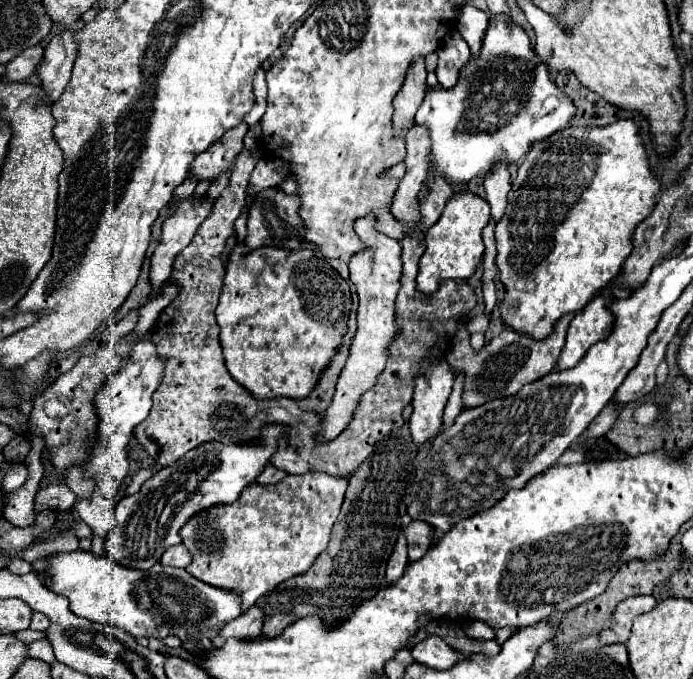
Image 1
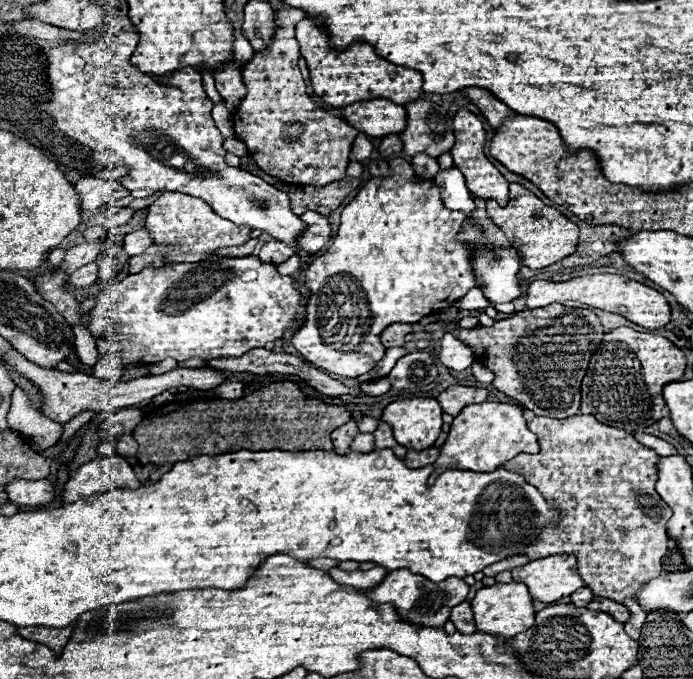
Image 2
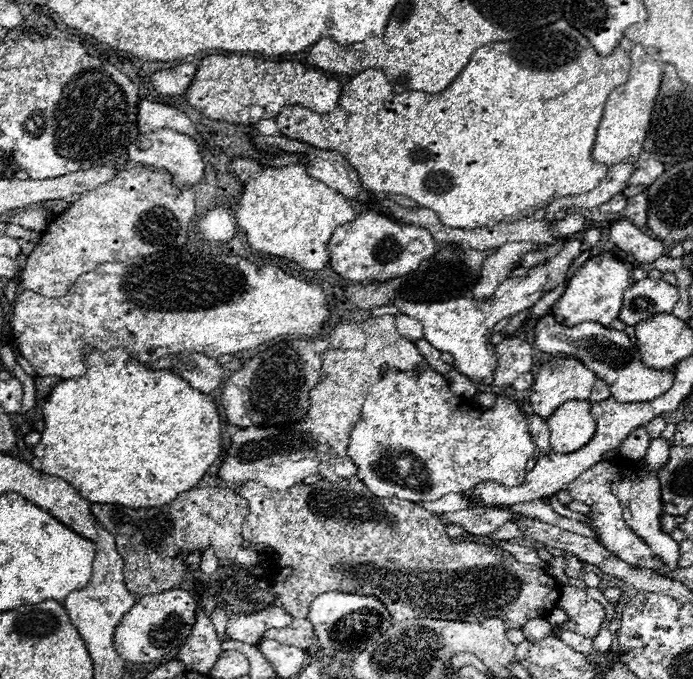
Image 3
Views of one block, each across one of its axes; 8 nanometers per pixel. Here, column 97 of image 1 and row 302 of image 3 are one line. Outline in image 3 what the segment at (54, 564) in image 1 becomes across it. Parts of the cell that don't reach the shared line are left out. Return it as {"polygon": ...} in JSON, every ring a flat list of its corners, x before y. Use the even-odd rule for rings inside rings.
{"polygon":[[610,252,588,260,576,274,570,278,564,294,552,306,552,314,564,322,564,326,576,326,576,322,600,322,600,326,610,326,618,318,622,308,622,292,632,284,632,266,624,260,618,260]]}

